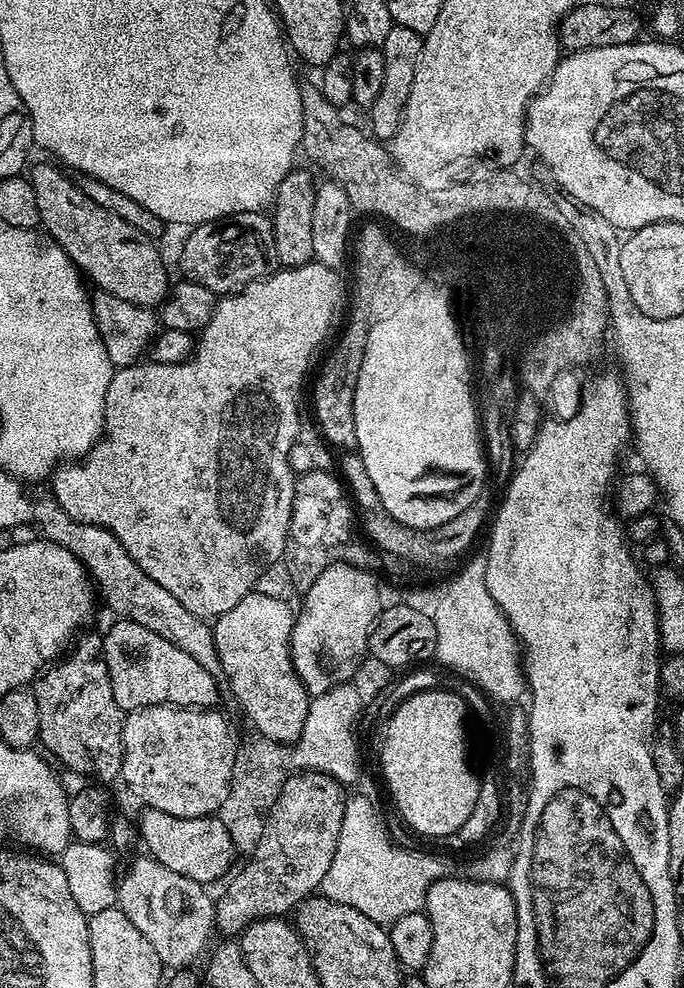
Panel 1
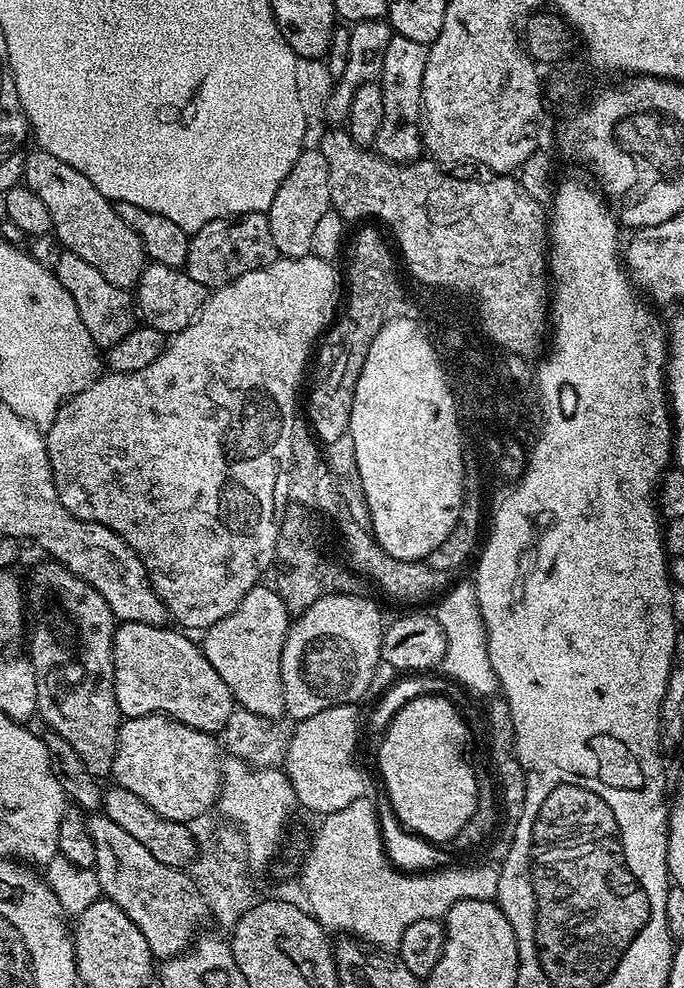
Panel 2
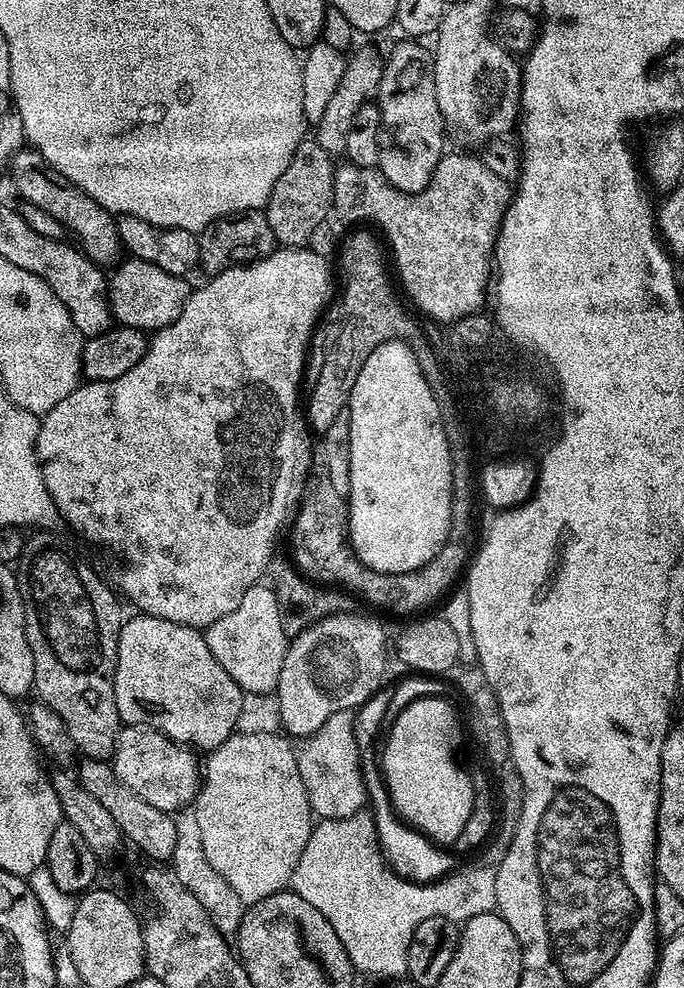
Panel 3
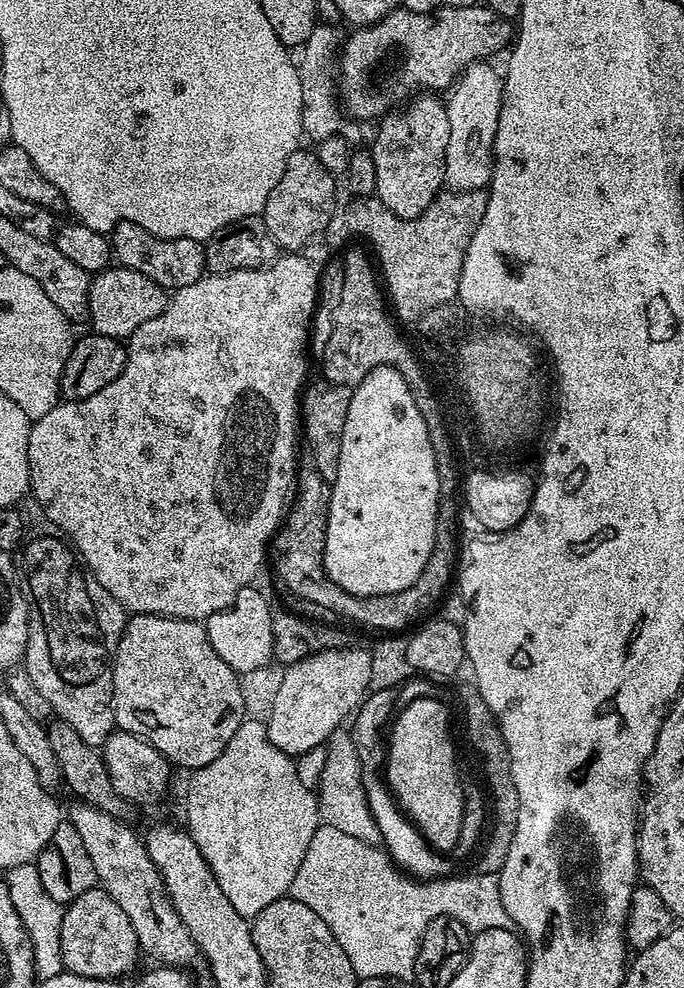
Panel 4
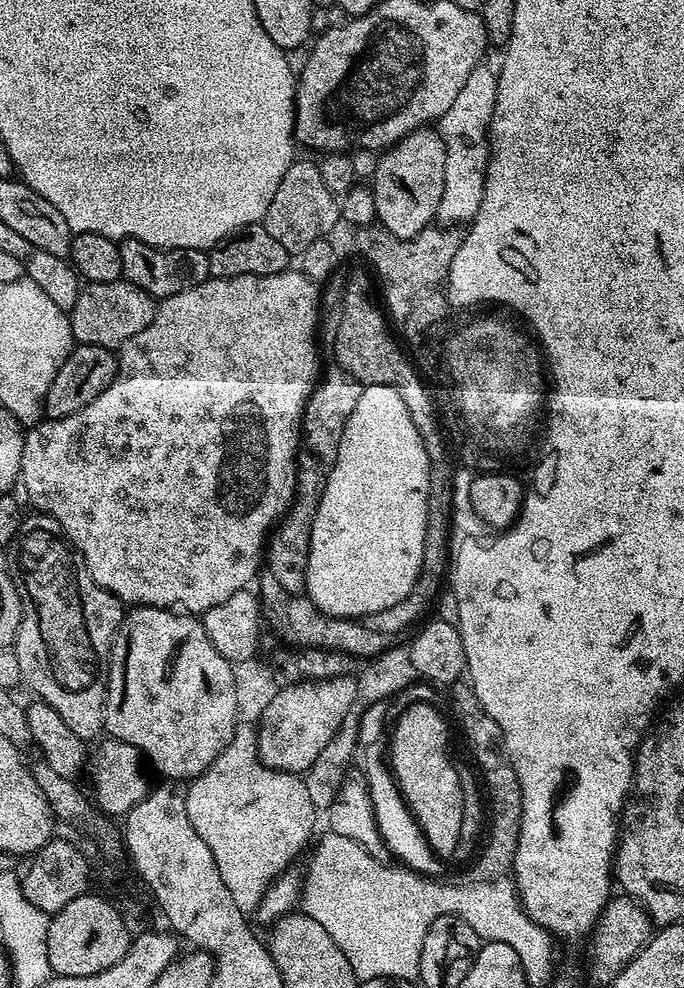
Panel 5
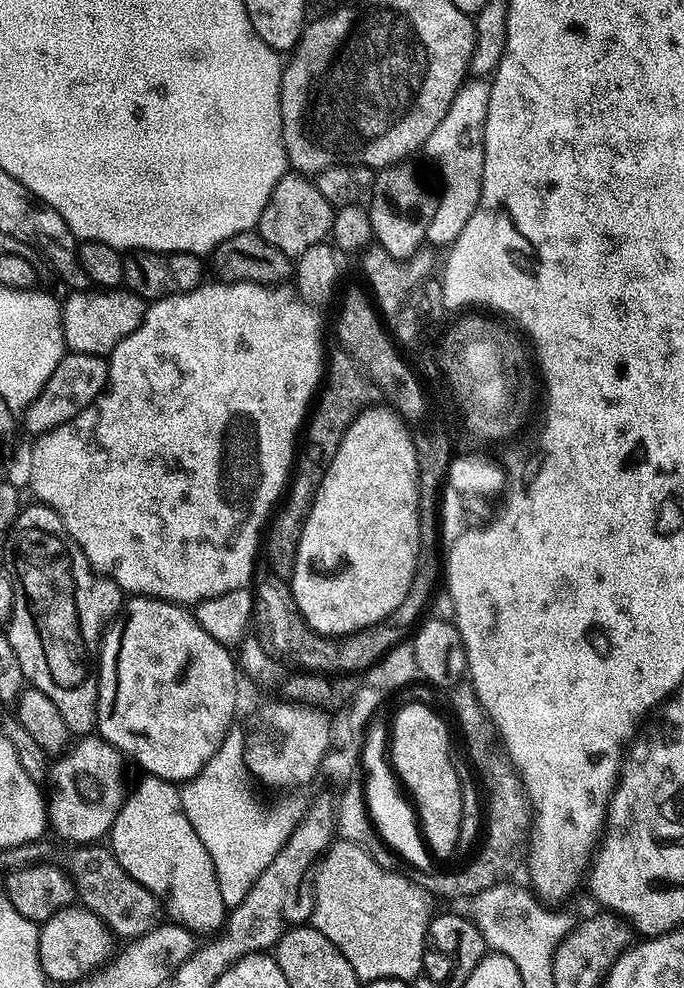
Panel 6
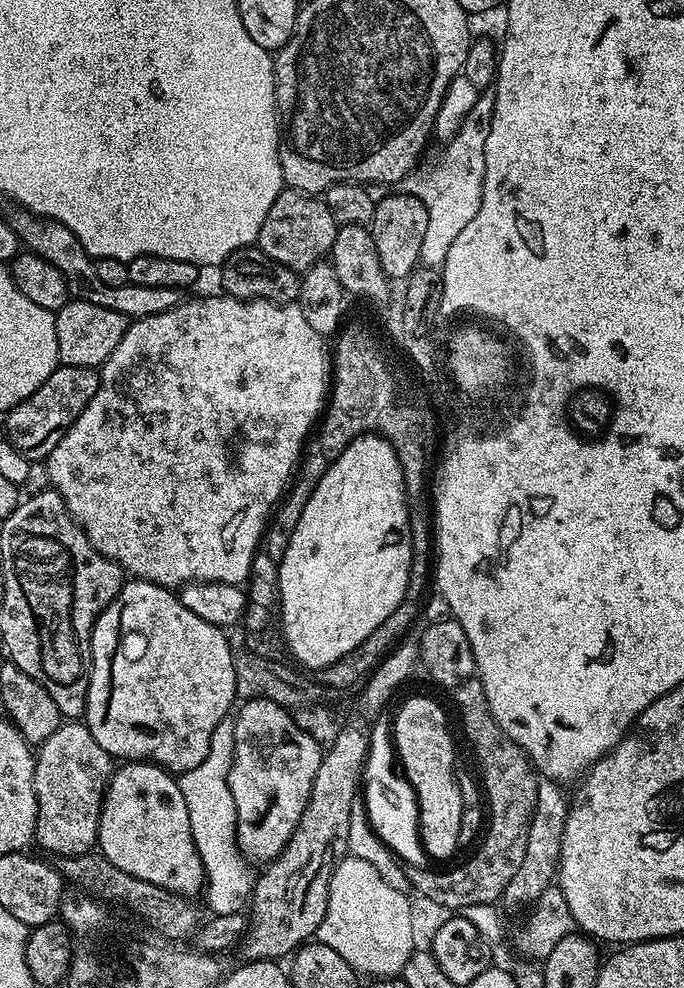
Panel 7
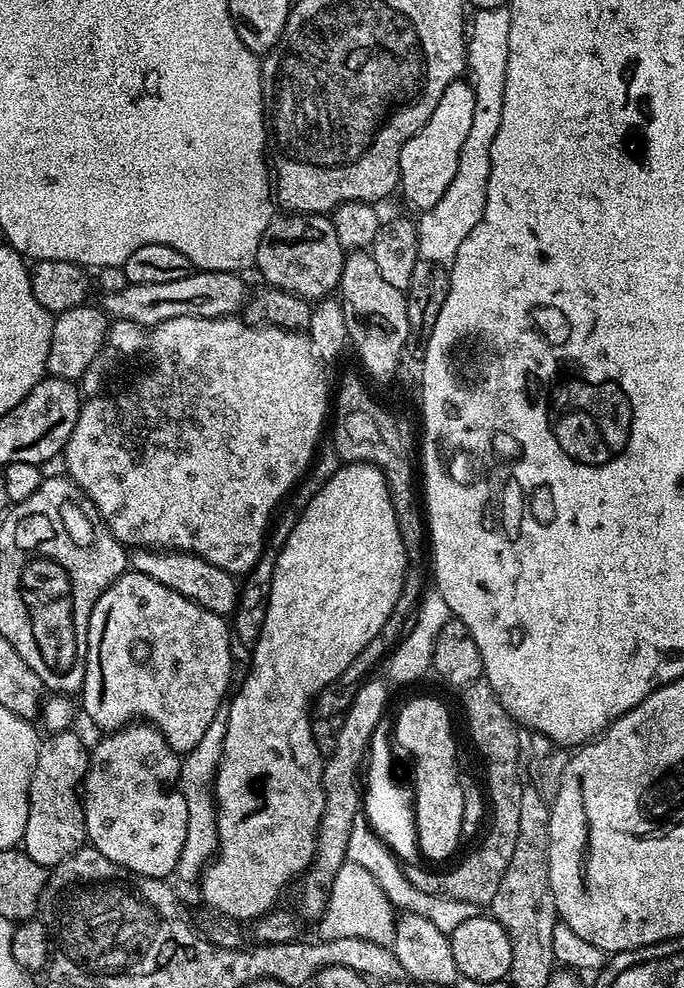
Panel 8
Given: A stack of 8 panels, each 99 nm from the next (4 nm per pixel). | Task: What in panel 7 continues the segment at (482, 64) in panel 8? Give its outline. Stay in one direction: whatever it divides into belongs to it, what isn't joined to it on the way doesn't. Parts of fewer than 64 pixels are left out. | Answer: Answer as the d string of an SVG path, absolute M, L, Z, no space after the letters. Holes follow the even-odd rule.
M481 91L461 128L443 145L444 153L437 158L436 164L411 171L402 181L403 191L418 197L426 206L428 217L426 235L422 237L421 265L443 265L446 254L450 254L450 246L454 246L458 234L462 234L462 230L466 230L466 225L474 219L474 214L478 214L478 206L482 206L486 178L486 137L490 134L495 101L491 91Z

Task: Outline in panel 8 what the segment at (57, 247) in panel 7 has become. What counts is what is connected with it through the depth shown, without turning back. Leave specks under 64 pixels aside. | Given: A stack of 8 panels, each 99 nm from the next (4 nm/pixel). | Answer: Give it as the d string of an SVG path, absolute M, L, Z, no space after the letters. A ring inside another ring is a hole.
M193 270L186 278L178 278L178 282L128 283L126 290L103 293L102 308L112 320L138 322L138 326L145 330L156 328L162 322L170 322L170 318L236 316L250 296L244 278L234 272Z

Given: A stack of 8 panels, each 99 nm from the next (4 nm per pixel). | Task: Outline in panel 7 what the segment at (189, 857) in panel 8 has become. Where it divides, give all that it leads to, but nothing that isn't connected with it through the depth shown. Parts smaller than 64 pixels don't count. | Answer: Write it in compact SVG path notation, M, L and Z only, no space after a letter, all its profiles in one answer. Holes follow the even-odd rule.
M231 715L224 716L222 722L214 726L214 734L210 737L210 750L206 758L202 758L202 762L198 762L198 766L194 766L192 770L186 770L177 777L179 790L186 801L186 814L190 814L190 834L194 834L194 846L198 850L198 858L204 867L202 896L203 899L208 899L207 911L217 916L244 912L249 907L254 887L254 872L248 869L251 868L249 861L244 859L236 841L236 807L228 785L228 775L234 754L235 725L235 719Z

